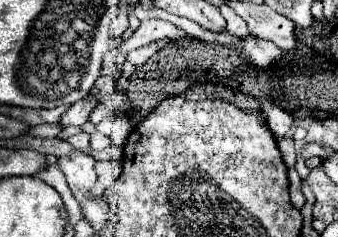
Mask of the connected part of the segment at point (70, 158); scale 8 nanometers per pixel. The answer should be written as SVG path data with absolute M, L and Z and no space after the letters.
M72 151L68 155L58 157L58 169L66 175L66 181L74 193L74 197L78 199L78 203L82 205L82 213L86 219L86 199L88 199L88 191L94 187L96 183L96 171L94 171L94 163L96 159L88 153L82 151Z

